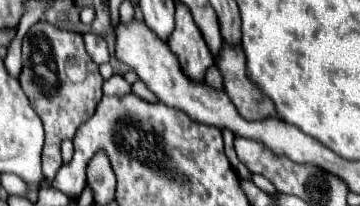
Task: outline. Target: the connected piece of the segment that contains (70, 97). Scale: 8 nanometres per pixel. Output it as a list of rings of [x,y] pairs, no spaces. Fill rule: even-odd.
[[[38,22],[34,24],[24,40],[22,40],[22,60],[24,60],[24,70],[20,74],[20,86],[24,88],[26,96],[30,98],[32,106],[36,108],[44,132],[46,132],[46,142],[42,150],[42,172],[46,178],[54,178],[56,170],[62,164],[62,154],[60,154],[60,144],[66,138],[74,138],[76,130],[94,114],[100,98],[102,98],[102,82],[104,78],[98,72],[98,64],[90,60],[90,56],[84,50],[82,36],[72,30],[62,30],[50,22]],[[42,54],[50,54],[54,64],[56,64],[56,76],[58,76],[58,86],[56,88],[42,88],[36,82],[34,74],[34,58],[40,58]]]

